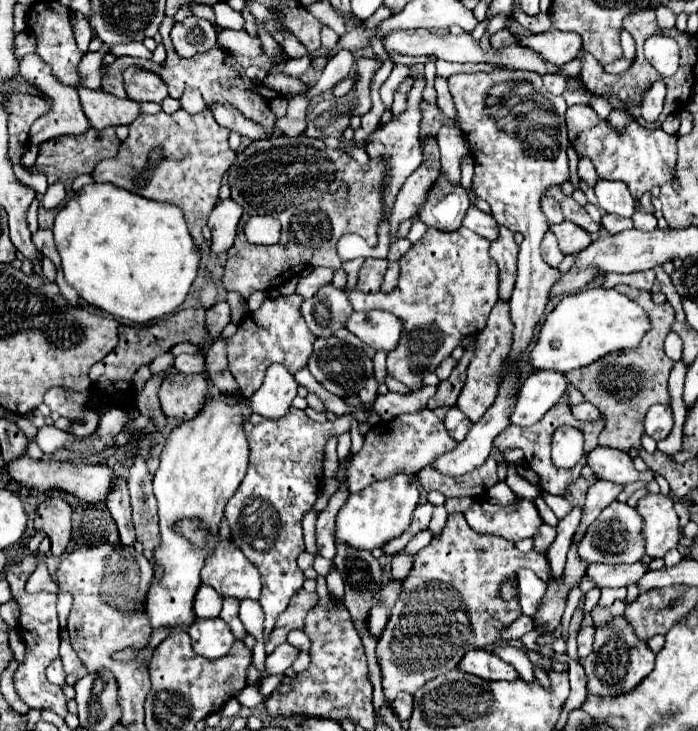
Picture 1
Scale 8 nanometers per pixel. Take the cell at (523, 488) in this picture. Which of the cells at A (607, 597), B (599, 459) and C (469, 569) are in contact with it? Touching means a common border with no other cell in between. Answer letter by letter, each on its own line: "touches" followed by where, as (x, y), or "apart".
A: apart
B: apart
C: apart

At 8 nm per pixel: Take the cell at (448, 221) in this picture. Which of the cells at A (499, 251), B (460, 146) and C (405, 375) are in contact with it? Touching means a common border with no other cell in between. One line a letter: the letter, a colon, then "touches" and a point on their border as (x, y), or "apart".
A: apart
B: touches (448, 178)
C: touches (444, 230)

